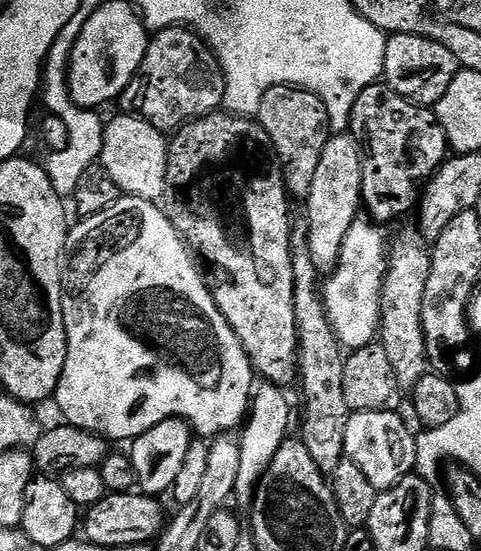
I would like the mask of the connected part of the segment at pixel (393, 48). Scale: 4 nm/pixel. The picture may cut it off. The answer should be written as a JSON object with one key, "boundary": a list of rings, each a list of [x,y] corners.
{"boundary":[[[393,35],[385,45],[382,78],[386,86],[420,107],[434,108],[435,103],[445,97],[445,89],[449,89],[453,77],[460,70],[457,57],[453,57],[445,45],[437,45],[437,41],[432,39],[420,35]]]}

